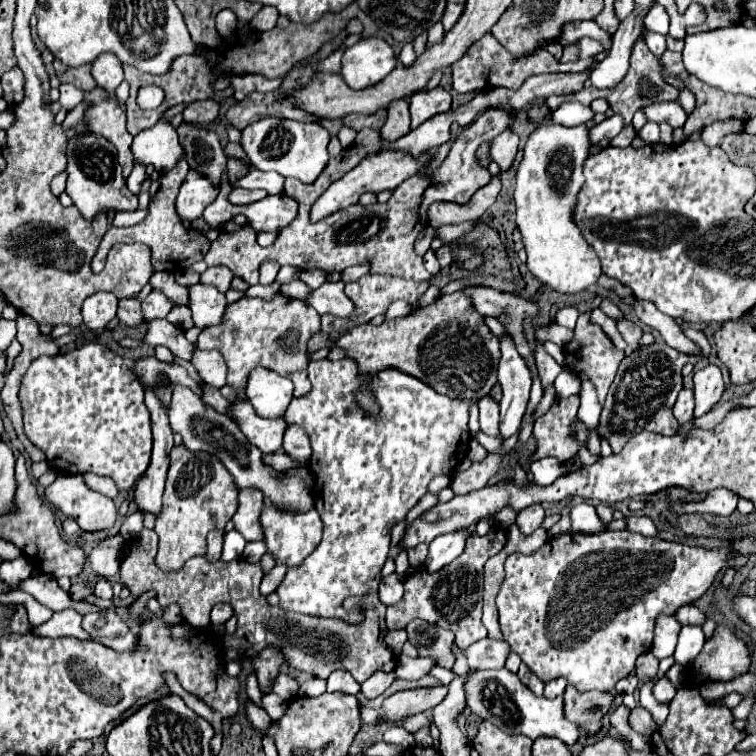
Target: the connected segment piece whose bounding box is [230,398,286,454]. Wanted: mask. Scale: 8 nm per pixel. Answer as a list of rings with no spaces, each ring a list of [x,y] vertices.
[[[244,398],[232,404],[230,414],[238,422],[240,430],[250,440],[250,444],[260,448],[262,454],[274,454],[282,450],[282,436],[284,436],[286,424],[280,418],[272,420],[272,418],[258,416],[250,406],[250,402],[246,402]]]

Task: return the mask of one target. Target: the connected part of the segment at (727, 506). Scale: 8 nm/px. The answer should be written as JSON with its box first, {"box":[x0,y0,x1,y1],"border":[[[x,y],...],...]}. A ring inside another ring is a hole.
{"box":[674,490,738,516],"border":[[[712,490],[702,502],[690,504],[674,504],[674,512],[698,512],[698,514],[716,514],[716,516],[730,516],[736,510],[738,498],[728,490]]]}

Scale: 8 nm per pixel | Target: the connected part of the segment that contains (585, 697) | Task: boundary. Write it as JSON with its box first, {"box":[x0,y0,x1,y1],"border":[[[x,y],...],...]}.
{"box":[564,686,612,736],"border":[[[566,686],[564,692],[564,714],[582,728],[588,728],[588,734],[594,736],[600,730],[604,714],[612,706],[612,694],[608,692],[578,692],[574,686]]]}

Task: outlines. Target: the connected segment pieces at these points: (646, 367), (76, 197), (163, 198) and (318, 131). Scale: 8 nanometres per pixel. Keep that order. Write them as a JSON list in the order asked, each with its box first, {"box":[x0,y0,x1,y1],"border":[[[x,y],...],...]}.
[{"box":[598,340,698,454],"border":[[[662,340],[654,342],[648,348],[634,350],[630,356],[622,360],[614,384],[608,390],[602,416],[598,422],[598,436],[608,440],[614,454],[618,454],[624,448],[624,444],[642,430],[660,432],[664,436],[678,434],[680,426],[672,414],[672,406],[682,390],[678,388],[680,370],[688,362],[696,364],[698,358],[686,358],[684,354],[670,350],[670,346],[666,346],[666,342]]]},{"box":[66,134,138,222],"border":[[[84,134],[68,138],[68,184],[66,194],[74,200],[80,214],[92,222],[100,212],[134,212],[138,210],[138,198],[126,188],[122,168],[118,166],[118,154],[114,144],[98,134]]]},{"box":[92,160,210,272],"border":[[[182,160],[182,162],[178,162],[176,170],[170,170],[166,174],[162,174],[162,186],[152,196],[152,202],[148,206],[150,214],[146,216],[144,222],[140,222],[140,224],[136,224],[132,228],[110,228],[104,234],[100,242],[100,248],[98,248],[94,260],[92,260],[92,270],[94,272],[100,272],[104,268],[109,250],[118,242],[148,244],[152,248],[152,272],[176,272],[176,270],[184,270],[184,268],[192,266],[194,262],[204,260],[204,256],[206,256],[206,252],[210,248],[210,240],[206,238],[206,234],[202,234],[202,232],[198,232],[198,230],[194,230],[190,226],[184,226],[182,220],[178,218],[176,206],[174,206],[178,190],[182,186],[182,178],[186,178],[188,170],[190,170],[188,162]]]},{"box":[242,118,330,184],"border":[[[264,118],[242,130],[242,148],[248,154],[252,166],[264,172],[274,170],[286,178],[294,176],[304,184],[316,182],[320,172],[326,168],[328,142],[330,142],[330,134],[318,122]]]}]

